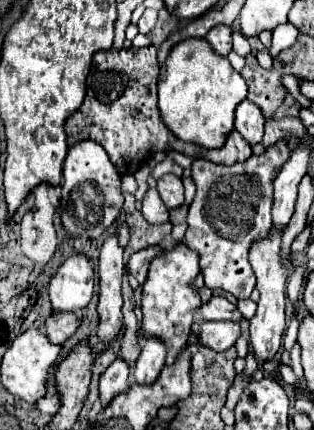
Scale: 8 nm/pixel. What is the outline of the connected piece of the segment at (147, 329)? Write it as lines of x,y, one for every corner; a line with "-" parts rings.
178,244
172,250
166,250
162,256
154,258
150,264
148,278
142,286
142,332
144,336
156,336
166,344
168,356
166,364
174,364
180,348
186,346
186,340
190,336
190,326
194,322
194,308
198,308
200,296
194,286
194,280
198,276
198,256
196,252
190,252
186,244

